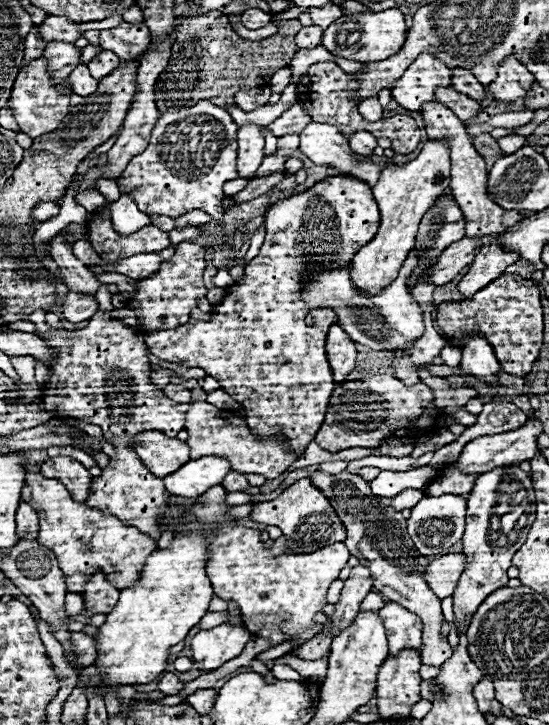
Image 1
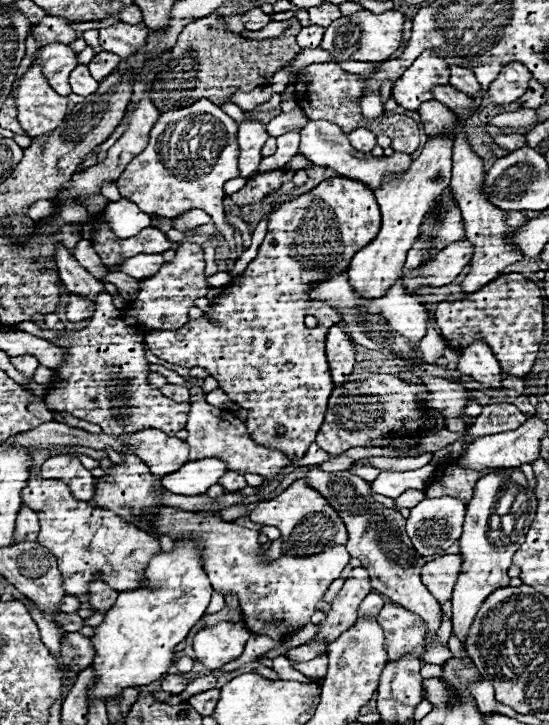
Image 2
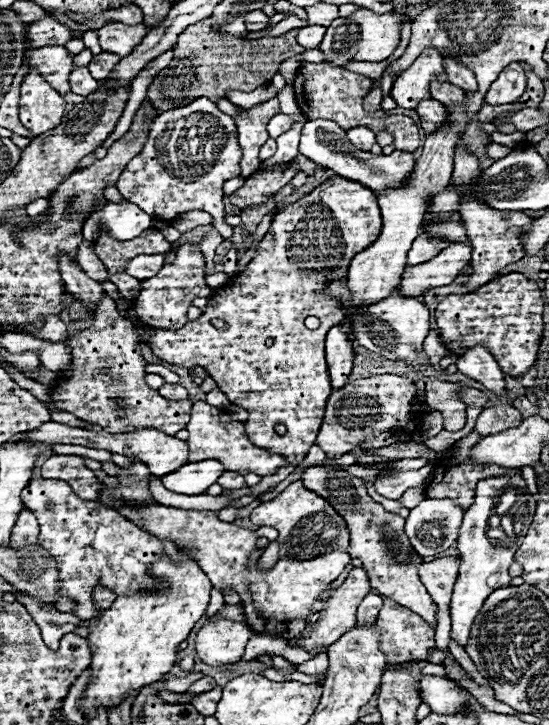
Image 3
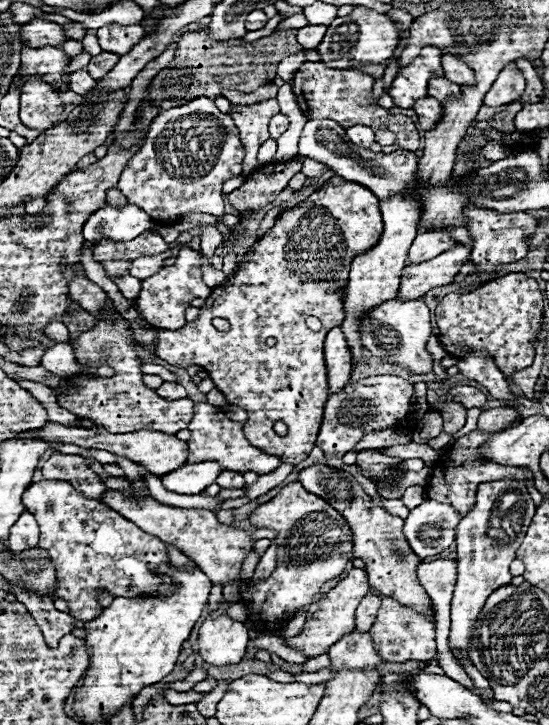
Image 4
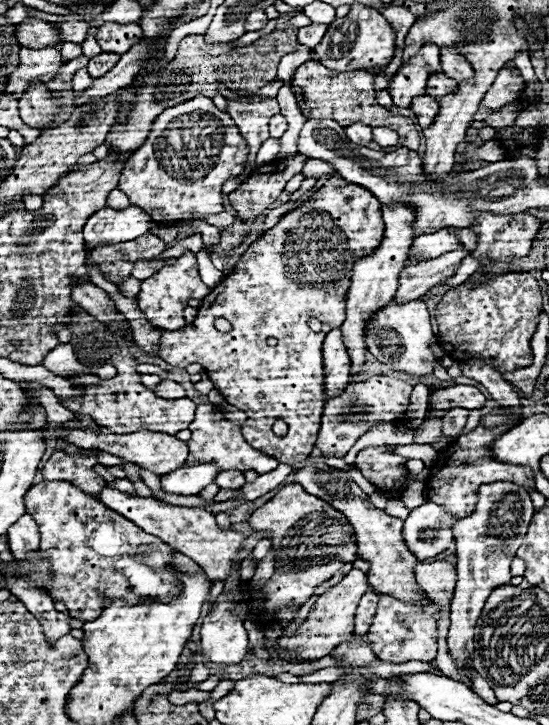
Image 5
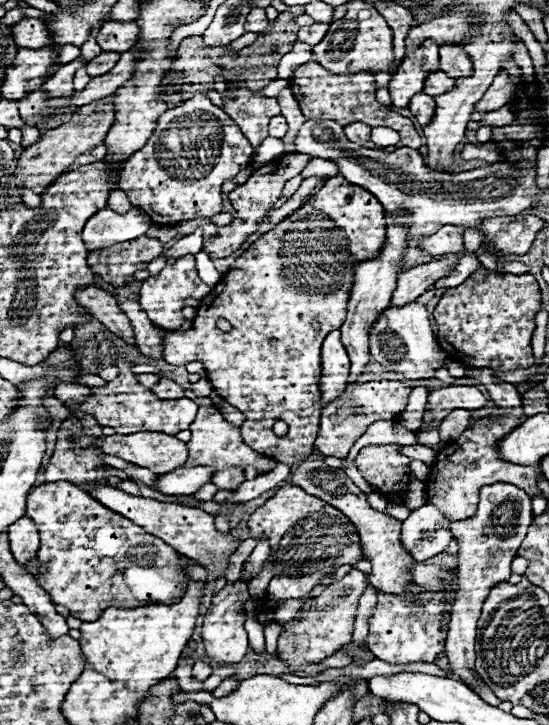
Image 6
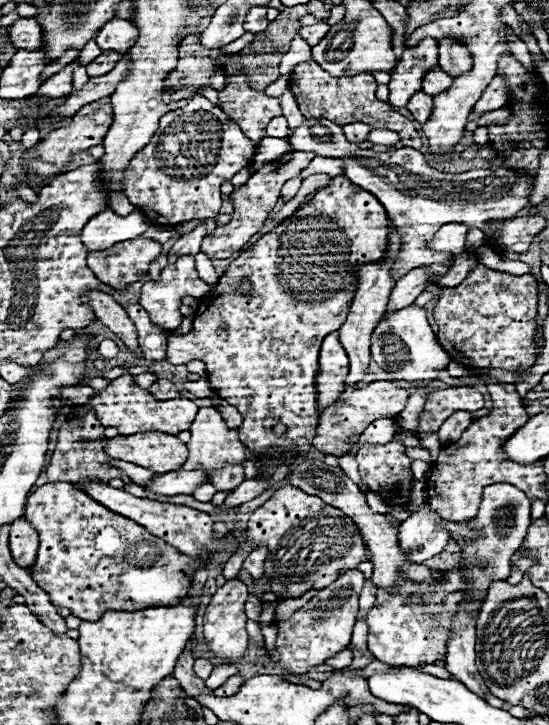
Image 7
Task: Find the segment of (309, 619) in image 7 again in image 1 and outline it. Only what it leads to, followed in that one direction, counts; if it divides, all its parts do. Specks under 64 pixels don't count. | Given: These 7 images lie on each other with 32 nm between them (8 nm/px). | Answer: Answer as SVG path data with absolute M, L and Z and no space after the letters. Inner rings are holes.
M354 566L350 578L344 582L340 600L334 604L334 612L328 614L334 636L338 636L340 630L348 628L348 624L356 618L356 612L360 612L360 602L366 598L368 592L372 592L370 570L364 566Z

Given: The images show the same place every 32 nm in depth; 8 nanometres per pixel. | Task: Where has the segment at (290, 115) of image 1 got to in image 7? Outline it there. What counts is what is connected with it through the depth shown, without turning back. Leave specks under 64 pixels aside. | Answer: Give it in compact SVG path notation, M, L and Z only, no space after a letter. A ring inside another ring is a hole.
M284 116L272 118L268 128L266 128L266 136L274 136L274 138L286 138L288 136L288 122Z

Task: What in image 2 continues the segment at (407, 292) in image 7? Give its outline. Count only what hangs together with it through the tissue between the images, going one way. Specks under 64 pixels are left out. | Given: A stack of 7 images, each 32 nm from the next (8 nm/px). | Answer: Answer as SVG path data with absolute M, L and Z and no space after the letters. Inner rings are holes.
M468 240L462 242L452 242L446 246L434 260L412 268L404 276L404 288L408 294L416 294L416 288L422 286L444 286L450 284L464 266L468 266L472 260L472 244Z

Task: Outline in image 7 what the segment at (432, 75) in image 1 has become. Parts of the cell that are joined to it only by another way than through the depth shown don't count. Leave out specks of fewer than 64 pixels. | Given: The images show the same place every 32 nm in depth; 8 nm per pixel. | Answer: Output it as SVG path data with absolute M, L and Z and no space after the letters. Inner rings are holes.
M432 38L420 40L416 48L406 48L398 64L390 70L390 98L392 106L406 106L410 96L420 90L426 70L438 66L438 42Z

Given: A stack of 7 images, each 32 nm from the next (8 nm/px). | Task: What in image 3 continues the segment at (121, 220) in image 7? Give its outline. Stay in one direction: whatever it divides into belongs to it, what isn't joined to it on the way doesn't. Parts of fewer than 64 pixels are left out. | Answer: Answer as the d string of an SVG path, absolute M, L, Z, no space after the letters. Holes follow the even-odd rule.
M106 204L102 210L92 212L84 222L84 238L94 242L102 232L110 234L114 240L132 240L140 232L152 228L152 216L136 208L136 204Z

